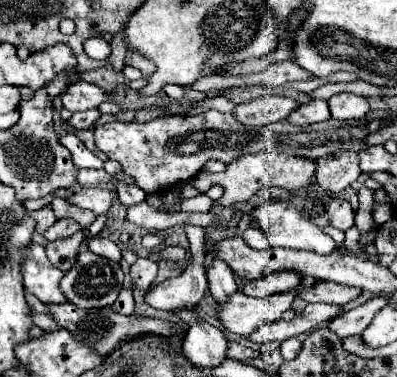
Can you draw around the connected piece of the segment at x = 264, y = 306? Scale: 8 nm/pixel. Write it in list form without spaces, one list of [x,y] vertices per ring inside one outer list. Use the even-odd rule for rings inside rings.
[[[303,277],[295,289],[275,293],[271,297],[247,297],[243,293],[235,293],[225,307],[219,307],[219,319],[223,327],[227,327],[235,335],[251,335],[265,323],[279,321],[287,309],[291,309],[293,301],[299,297],[301,289],[309,289],[317,283],[317,277]]]

